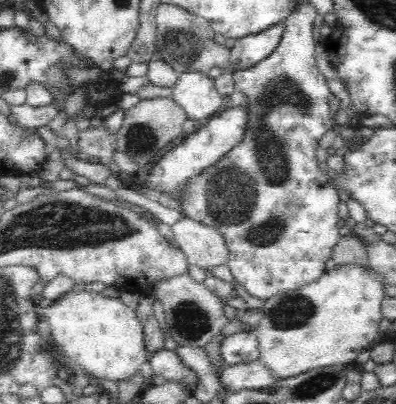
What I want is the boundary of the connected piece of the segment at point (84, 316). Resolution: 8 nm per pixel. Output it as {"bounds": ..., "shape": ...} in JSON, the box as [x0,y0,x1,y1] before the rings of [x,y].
{"bounds":[37,291,148,382],"shape":[[[70,291],[60,300],[56,300],[48,308],[37,307],[39,318],[45,318],[50,326],[52,342],[55,347],[63,352],[65,358],[70,358],[72,362],[84,373],[94,380],[108,380],[108,382],[131,381],[140,374],[142,366],[148,363],[146,360],[144,329],[137,312],[123,304],[117,298],[110,298],[103,294],[94,294],[82,291]]]}

